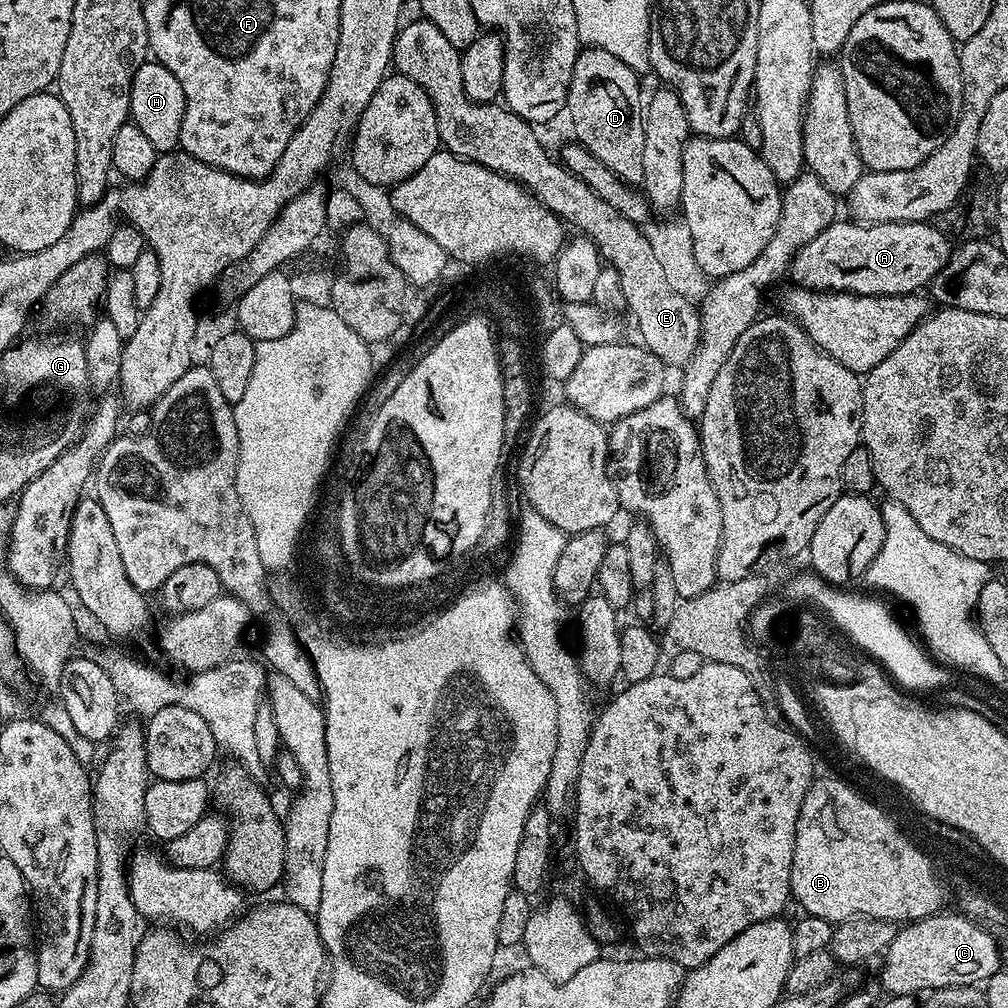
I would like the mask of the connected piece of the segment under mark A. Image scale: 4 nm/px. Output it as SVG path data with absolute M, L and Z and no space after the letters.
M840 218L826 226L814 242L808 242L792 259L790 277L793 285L822 292L852 292L854 295L906 295L922 289L923 284L924 287L931 285L954 251L953 241L939 227L931 228L933 225L928 222L869 224L848 220Z

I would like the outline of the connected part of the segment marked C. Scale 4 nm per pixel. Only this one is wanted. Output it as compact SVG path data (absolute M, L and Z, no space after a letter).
M941 910L935 916L923 916L918 921L908 922L897 931L894 942L883 953L884 965L880 968L880 984L885 993L894 996L912 996L916 992L937 988L957 988L958 986L983 985L993 974L1001 971L1000 948L998 940L980 929L974 922L955 911Z

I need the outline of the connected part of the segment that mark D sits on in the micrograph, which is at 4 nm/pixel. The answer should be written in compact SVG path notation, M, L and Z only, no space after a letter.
M585 47L574 62L574 74L570 74L568 87L567 115L572 115L572 128L576 131L575 139L584 145L602 166L606 166L619 180L627 184L640 186L644 183L642 174L642 150L646 147L644 133L644 112L642 111L642 96L640 100L641 77L622 58L614 58L601 48Z

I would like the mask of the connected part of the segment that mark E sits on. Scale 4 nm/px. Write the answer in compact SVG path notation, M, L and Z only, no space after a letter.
M417 18L403 25L396 34L396 41L392 47L392 64L399 75L410 78L426 90L426 94L431 98L432 105L436 111L436 121L438 122L438 134L440 135L441 145L447 151L453 152L456 156L464 160L473 160L490 170L500 172L503 176L509 176L517 184L527 188L532 195L538 198L550 211L560 217L567 225L573 224L577 228L576 232L589 237L596 244L601 257L617 271L618 278L621 279L622 293L625 295L627 311L632 312L636 319L636 328L642 336L643 347L649 349L667 367L677 368L686 365L696 352L701 338L701 320L697 305L688 301L682 294L669 283L665 271L658 261L651 245L641 232L641 225L630 222L610 202L598 198L582 178L578 178L569 172L563 164L557 162L550 153L544 149L542 141L536 137L537 129L529 124L527 120L514 114L503 103L493 102L487 104L473 103L469 100L466 90L463 89L462 82L462 62L461 49L450 46L446 42L442 30L434 26L430 21Z

